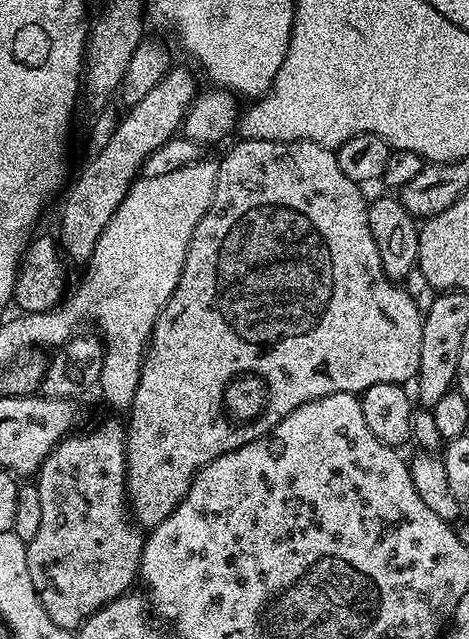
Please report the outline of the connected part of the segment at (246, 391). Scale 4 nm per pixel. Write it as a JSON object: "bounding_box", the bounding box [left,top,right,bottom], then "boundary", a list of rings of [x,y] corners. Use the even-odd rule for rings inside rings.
{"bounding_box":[126,139,424,529],"boundary":[[[240,139],[225,153],[224,160],[219,160],[216,172],[216,185],[211,192],[212,204],[210,205],[210,209],[206,209],[202,221],[198,221],[198,225],[190,237],[186,261],[182,269],[182,277],[178,281],[178,285],[174,289],[170,301],[164,306],[162,313],[158,317],[158,321],[154,325],[152,338],[148,341],[148,350],[144,352],[144,364],[142,365],[142,373],[138,381],[138,389],[134,393],[132,406],[127,412],[127,415],[129,414],[128,419],[126,418],[128,502],[130,504],[130,514],[141,528],[151,529],[158,526],[166,517],[170,517],[170,513],[180,504],[182,497],[186,497],[186,493],[190,489],[194,477],[202,468],[210,465],[210,461],[214,461],[218,457],[222,457],[226,453],[230,453],[250,441],[254,441],[258,437],[270,433],[270,429],[274,429],[274,425],[278,425],[278,421],[282,421],[290,413],[294,413],[294,409],[298,409],[318,397],[326,397],[330,393],[350,393],[351,395],[356,395],[357,393],[364,392],[366,389],[370,389],[370,385],[382,385],[383,383],[399,383],[404,385],[407,384],[407,379],[408,382],[415,380],[420,369],[420,358],[422,357],[422,325],[424,324],[424,316],[418,309],[418,305],[414,305],[414,301],[408,296],[407,290],[399,282],[391,279],[382,269],[382,257],[378,257],[378,245],[374,241],[374,233],[370,229],[370,217],[368,216],[369,200],[367,198],[364,199],[364,195],[360,191],[363,191],[361,184],[350,181],[350,177],[346,177],[346,173],[342,173],[342,169],[338,169],[336,151],[333,148],[323,147],[305,139],[299,139],[293,143],[270,141],[269,139]]]}

